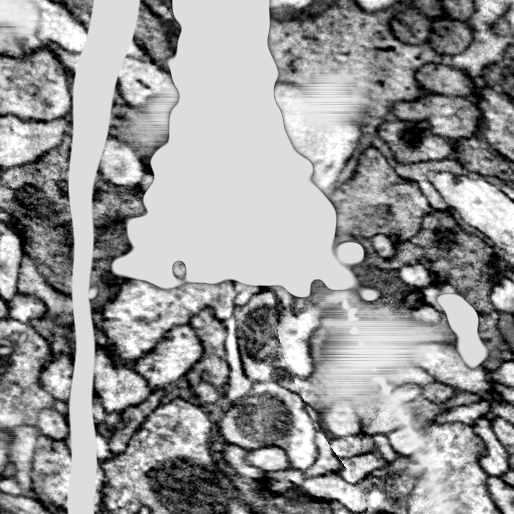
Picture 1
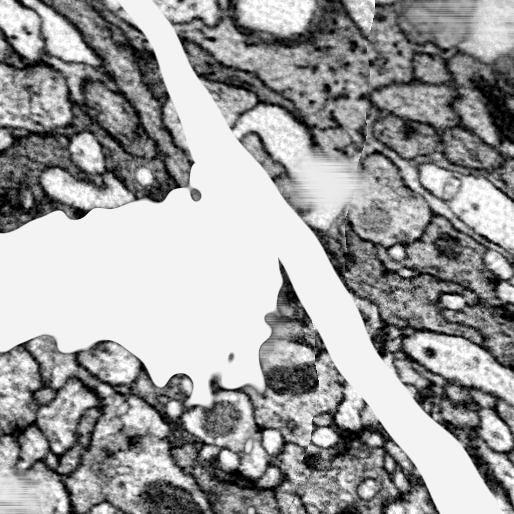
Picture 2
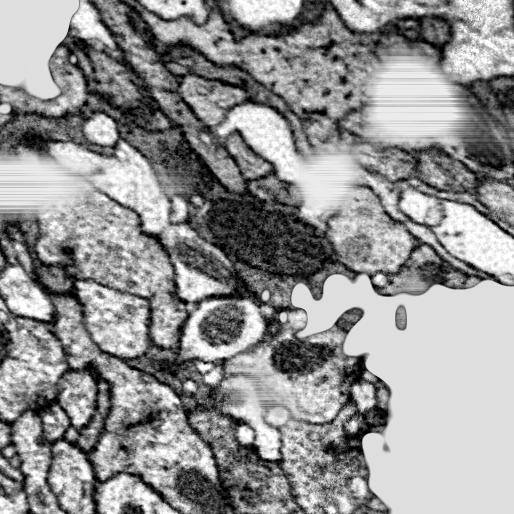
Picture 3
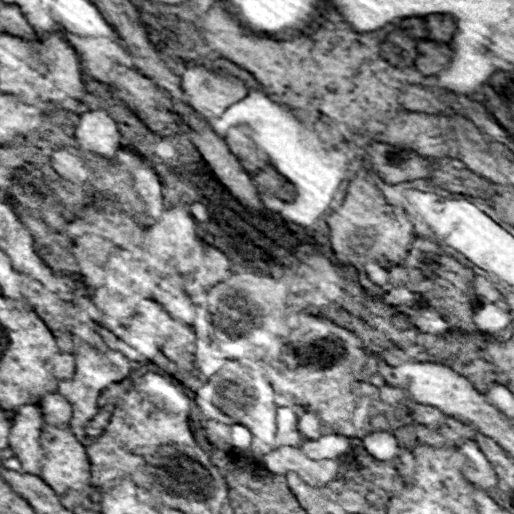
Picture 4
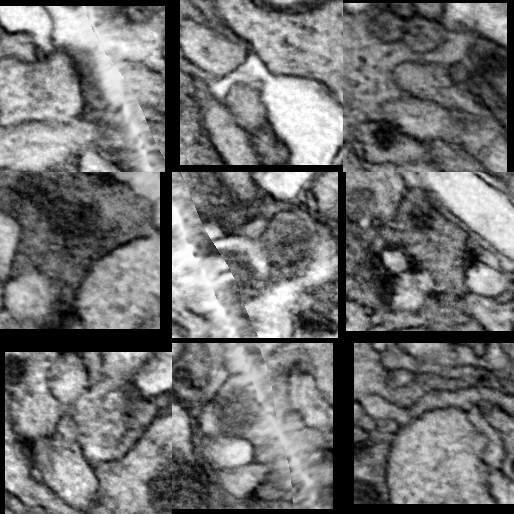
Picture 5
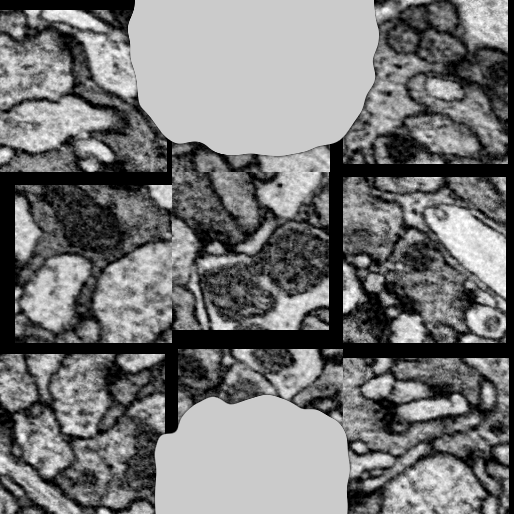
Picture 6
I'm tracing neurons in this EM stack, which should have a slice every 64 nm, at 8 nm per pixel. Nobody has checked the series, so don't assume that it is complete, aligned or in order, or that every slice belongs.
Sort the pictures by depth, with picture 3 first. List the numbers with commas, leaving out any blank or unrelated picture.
3, 2, 4, 1, 5, 6

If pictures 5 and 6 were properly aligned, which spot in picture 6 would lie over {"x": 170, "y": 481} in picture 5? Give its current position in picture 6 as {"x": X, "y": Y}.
{"x": 148, "y": 459}

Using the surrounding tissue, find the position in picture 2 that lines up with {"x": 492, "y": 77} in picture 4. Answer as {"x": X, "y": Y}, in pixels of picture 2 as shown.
{"x": 513, "y": 49}

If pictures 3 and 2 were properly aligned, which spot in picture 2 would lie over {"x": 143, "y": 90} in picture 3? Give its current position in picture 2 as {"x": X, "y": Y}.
{"x": 127, "y": 115}

